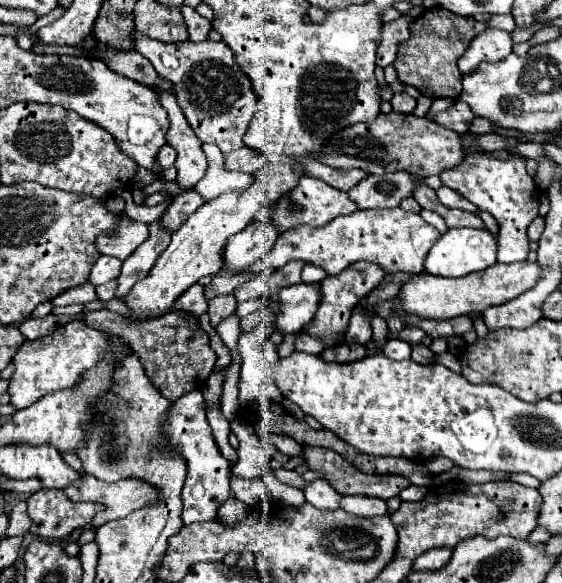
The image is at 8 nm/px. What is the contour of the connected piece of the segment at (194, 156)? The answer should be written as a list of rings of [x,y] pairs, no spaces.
[[[160,95],[160,103],[166,109],[168,119],[170,119],[170,129],[166,133],[166,141],[170,145],[174,145],[174,149],[178,151],[176,183],[182,189],[192,189],[206,175],[206,169],[208,169],[206,157],[200,149],[202,143],[198,141],[194,131],[188,127],[188,121],[186,121],[182,109],[178,107],[174,95]]]

